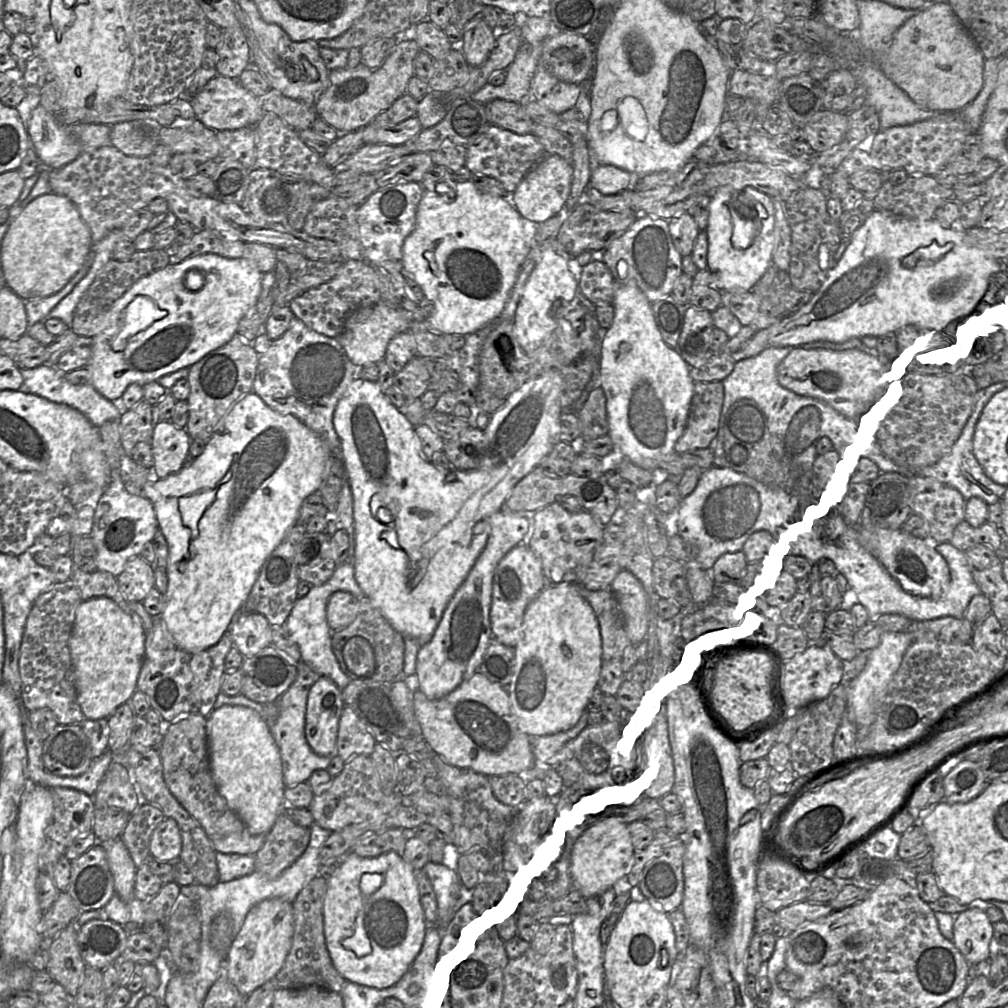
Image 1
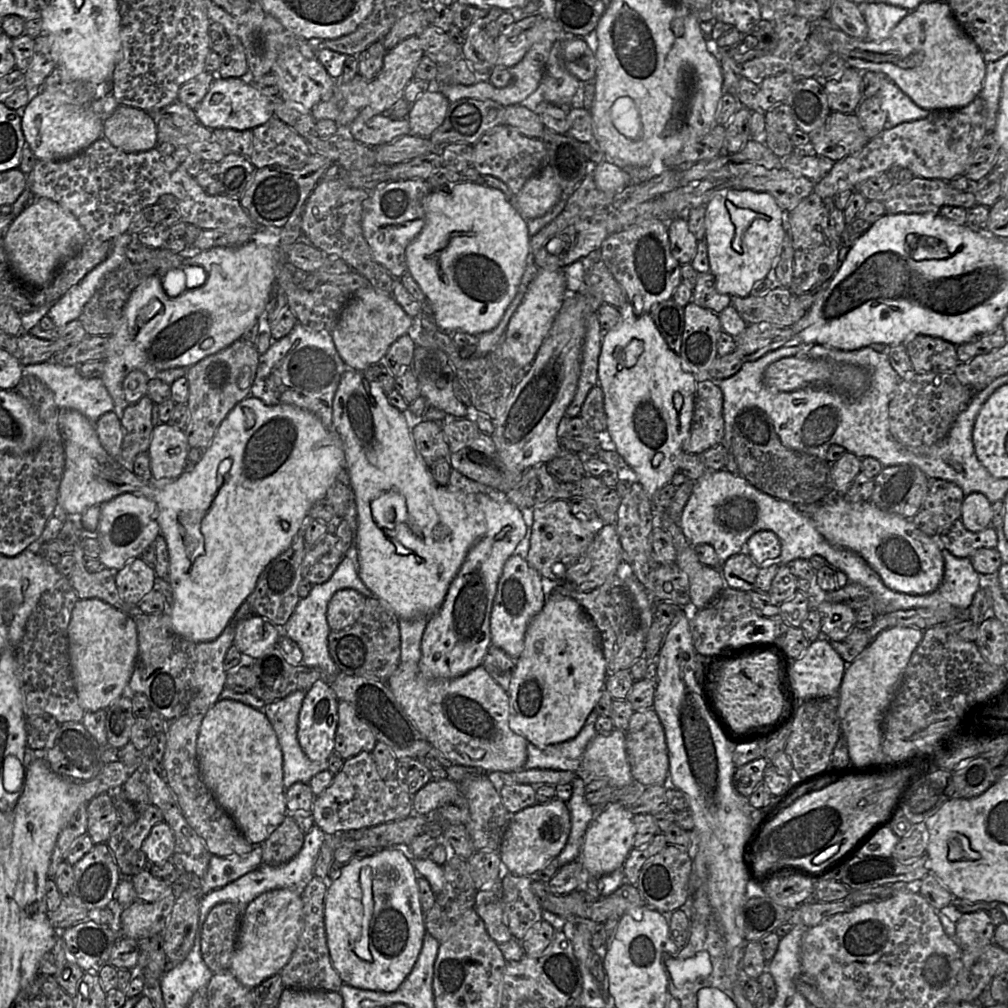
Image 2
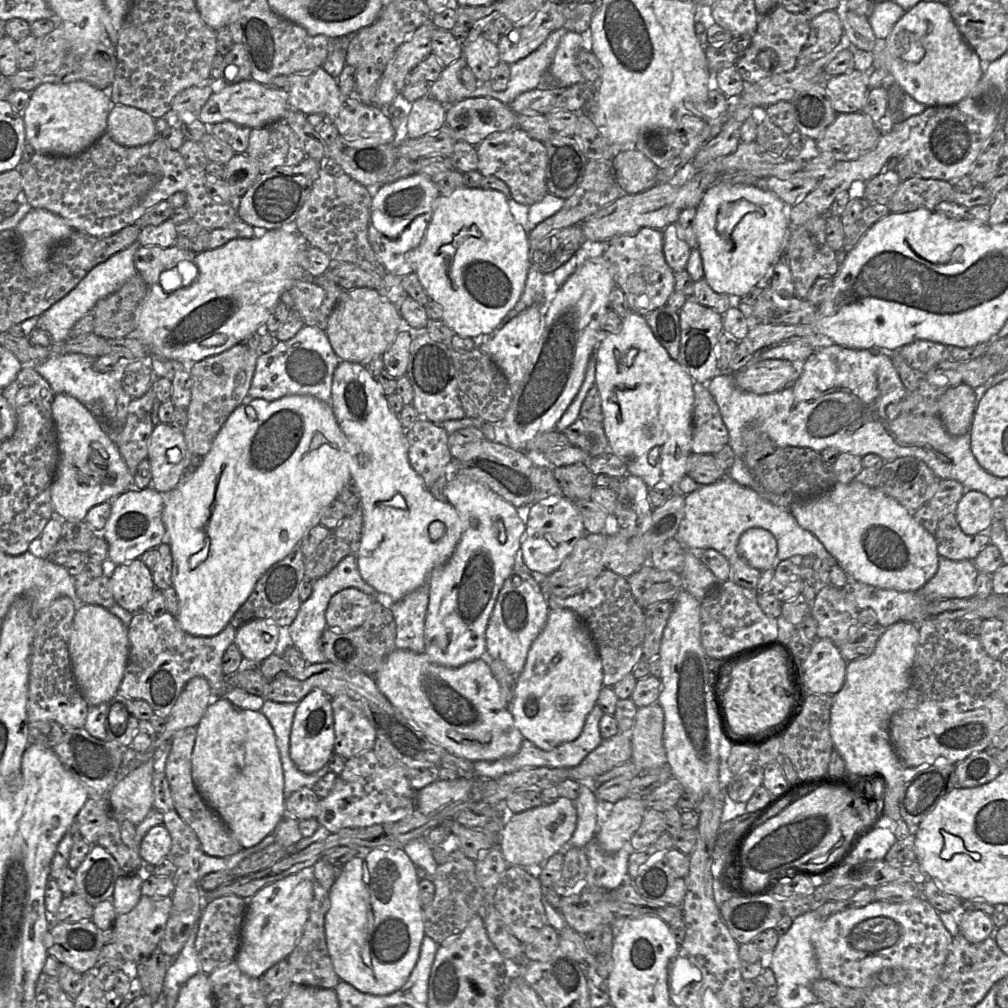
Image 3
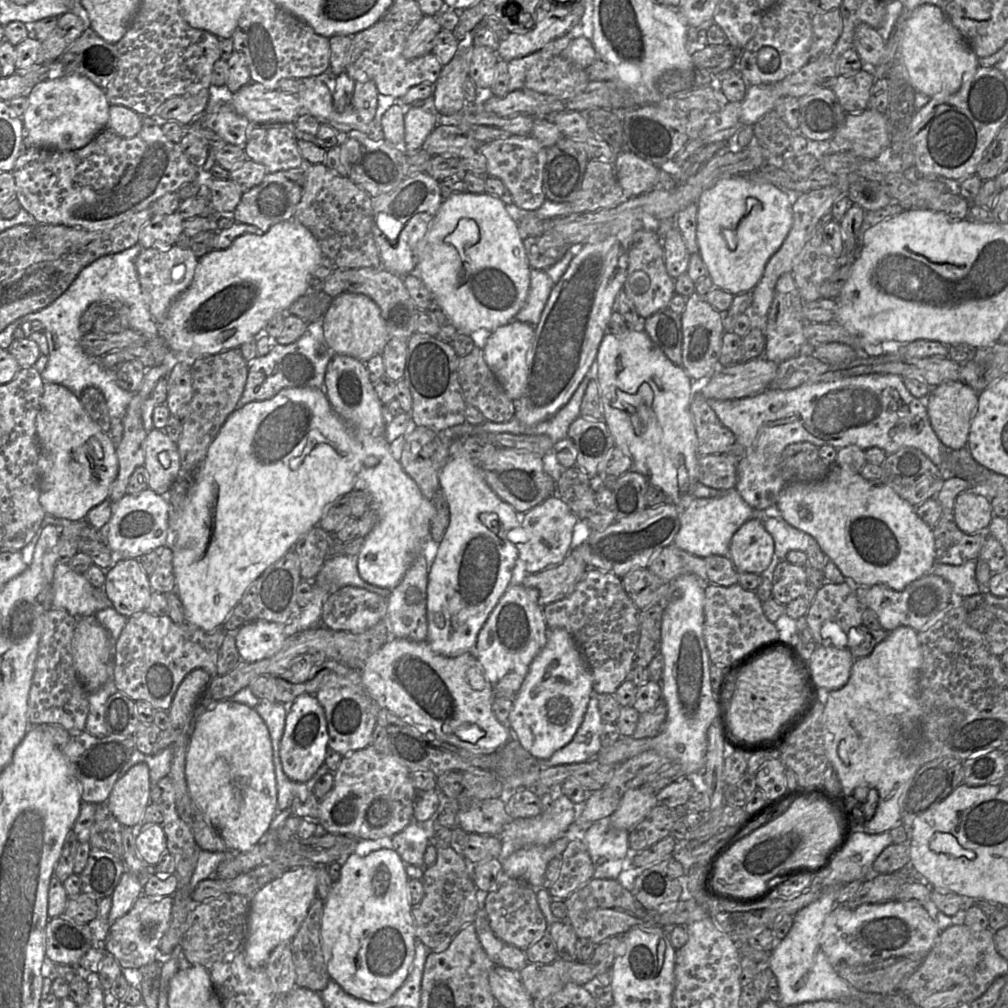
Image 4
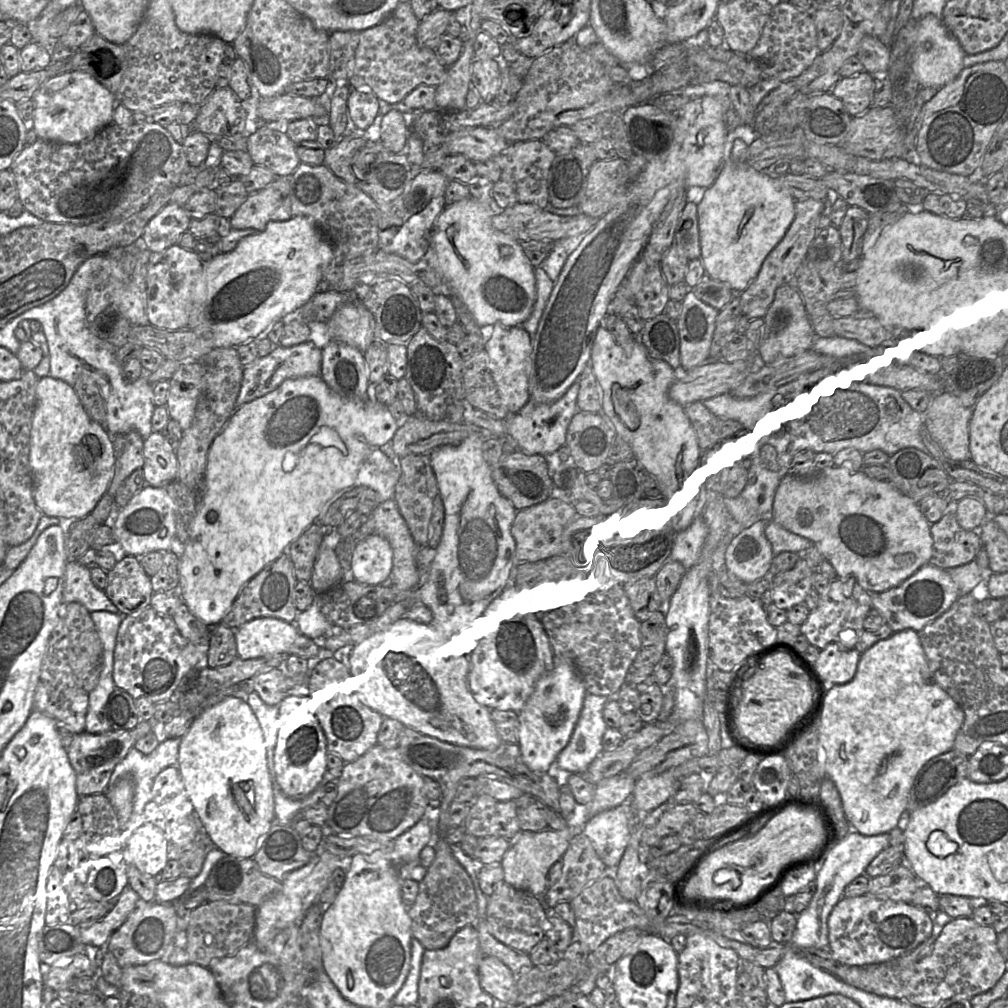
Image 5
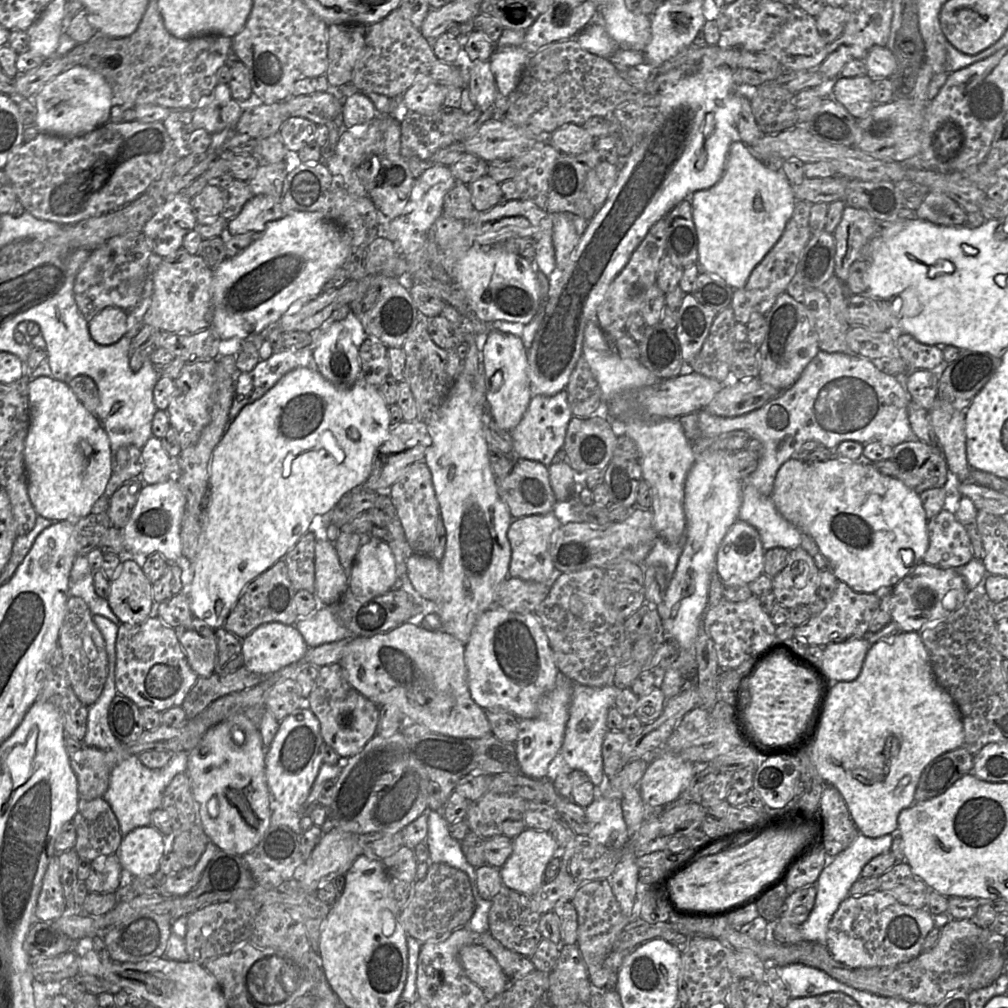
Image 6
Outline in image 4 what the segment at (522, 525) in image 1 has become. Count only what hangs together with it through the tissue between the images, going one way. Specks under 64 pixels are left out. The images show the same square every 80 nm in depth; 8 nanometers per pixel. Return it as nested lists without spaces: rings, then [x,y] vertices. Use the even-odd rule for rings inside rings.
[[[450,457],[439,473],[439,485],[448,503],[449,525],[428,574],[426,641],[435,653],[456,657],[473,652],[479,632],[509,587],[518,550],[508,539],[508,533],[514,528],[524,528],[520,526],[519,514],[493,492],[477,465],[468,458]]]

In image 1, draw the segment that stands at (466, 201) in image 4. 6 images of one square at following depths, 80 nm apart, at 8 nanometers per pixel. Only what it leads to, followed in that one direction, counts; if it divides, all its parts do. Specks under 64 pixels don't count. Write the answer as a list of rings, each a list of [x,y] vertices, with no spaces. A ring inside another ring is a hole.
[[[471,181],[439,182],[435,188],[436,190],[434,191],[425,190],[418,204],[415,228],[405,239],[402,247],[403,271],[420,285],[424,296],[433,303],[433,311],[428,316],[428,323],[433,329],[449,335],[468,335],[476,332],[498,317],[510,296],[521,266],[530,251],[523,228],[524,218],[510,201],[511,195],[507,195],[507,197],[493,195],[479,189]]]

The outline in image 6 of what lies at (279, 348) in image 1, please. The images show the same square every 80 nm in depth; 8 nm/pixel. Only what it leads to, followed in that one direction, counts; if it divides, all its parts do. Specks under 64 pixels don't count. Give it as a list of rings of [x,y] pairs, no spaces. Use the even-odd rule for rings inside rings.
[[[313,346],[283,349],[273,353],[266,360],[260,360],[250,372],[241,372],[237,379],[226,428],[245,405],[261,398],[285,374],[298,367],[313,367]]]

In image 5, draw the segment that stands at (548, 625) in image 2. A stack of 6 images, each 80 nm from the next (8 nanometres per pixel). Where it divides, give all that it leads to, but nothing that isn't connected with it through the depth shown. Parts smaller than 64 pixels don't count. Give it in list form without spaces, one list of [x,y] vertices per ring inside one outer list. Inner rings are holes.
[[[556,658],[554,667],[536,683],[524,708],[517,713],[518,744],[525,764],[532,770],[546,772],[569,743],[579,719],[587,689],[570,658]]]

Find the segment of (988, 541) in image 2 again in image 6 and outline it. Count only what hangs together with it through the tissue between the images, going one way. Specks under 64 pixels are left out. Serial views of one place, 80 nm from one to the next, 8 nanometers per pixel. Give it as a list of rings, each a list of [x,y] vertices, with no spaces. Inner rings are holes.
[[[941,510],[938,515],[928,520],[929,546],[924,555],[923,563],[941,568],[958,568],[966,565],[972,558],[971,541],[963,526],[956,516],[946,510]]]

